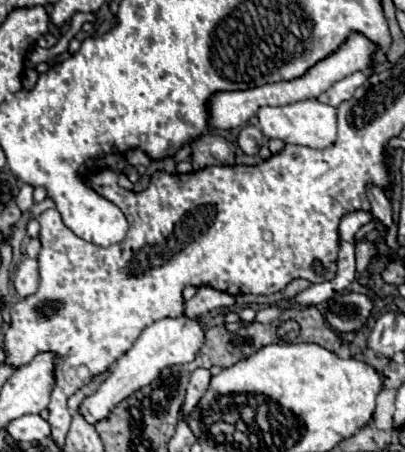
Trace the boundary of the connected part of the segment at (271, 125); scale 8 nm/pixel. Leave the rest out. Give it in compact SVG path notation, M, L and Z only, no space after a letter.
M304 99L280 107L262 107L258 111L258 121L268 139L282 139L284 143L306 145L312 149L326 149L336 141L336 109L316 99Z

